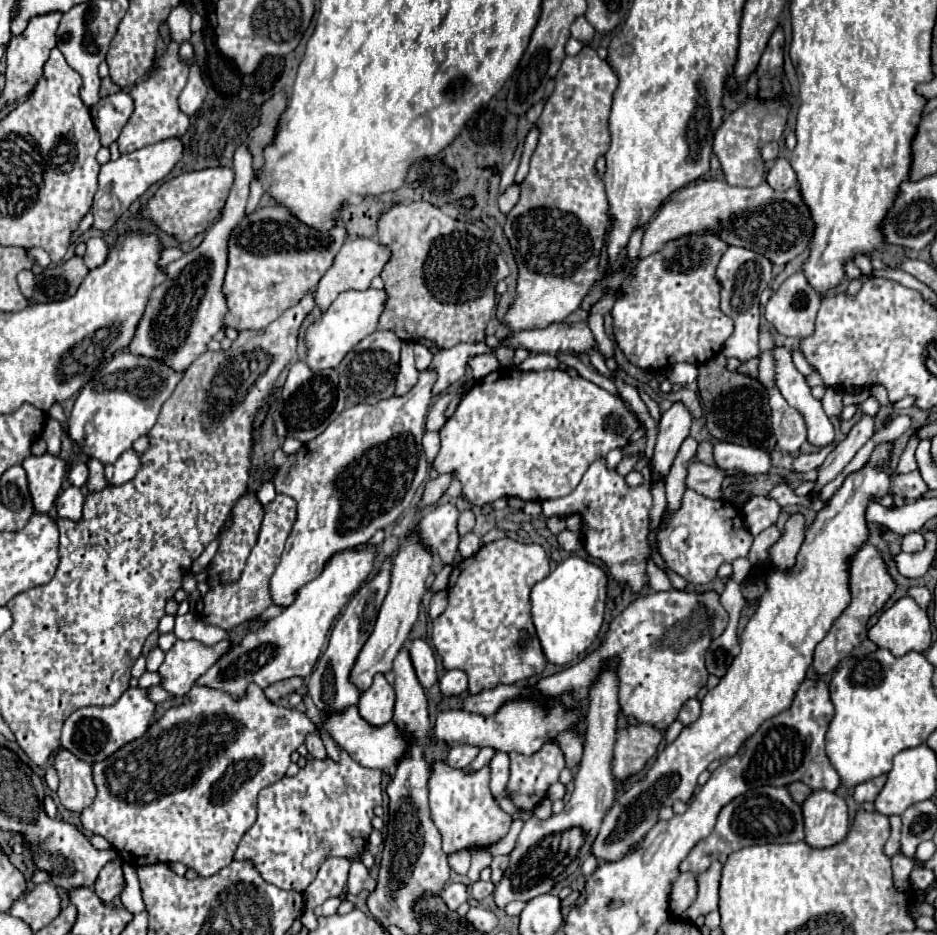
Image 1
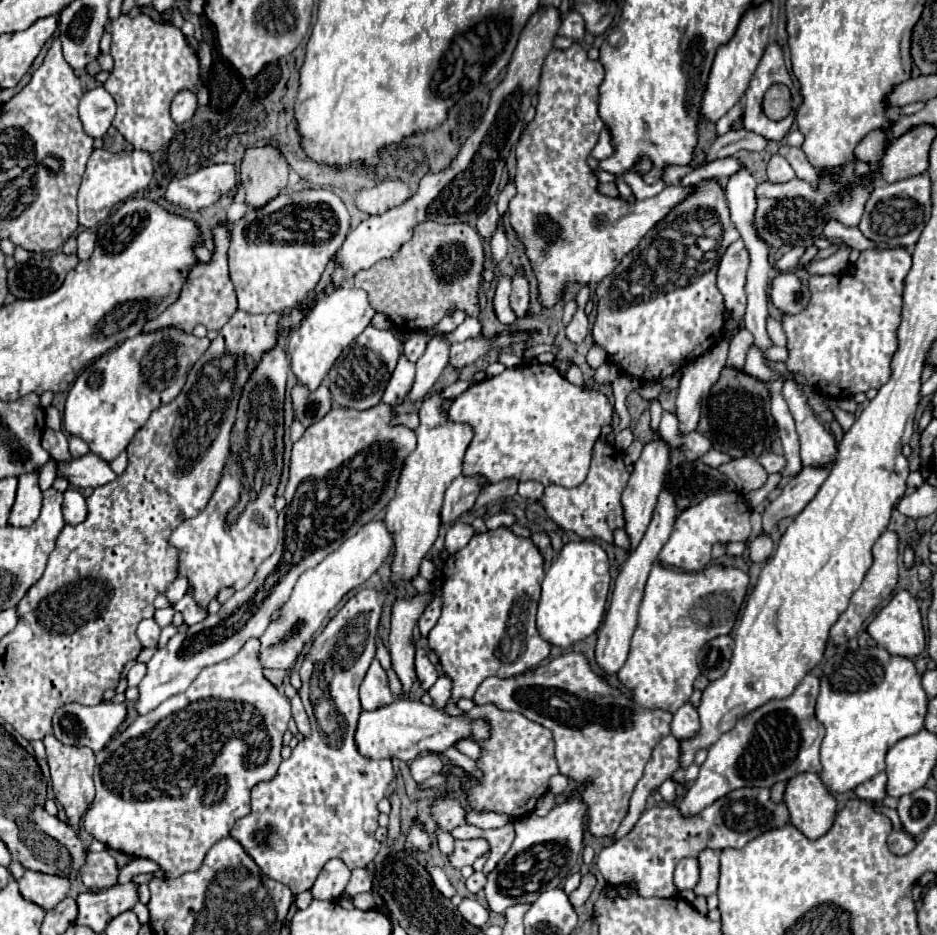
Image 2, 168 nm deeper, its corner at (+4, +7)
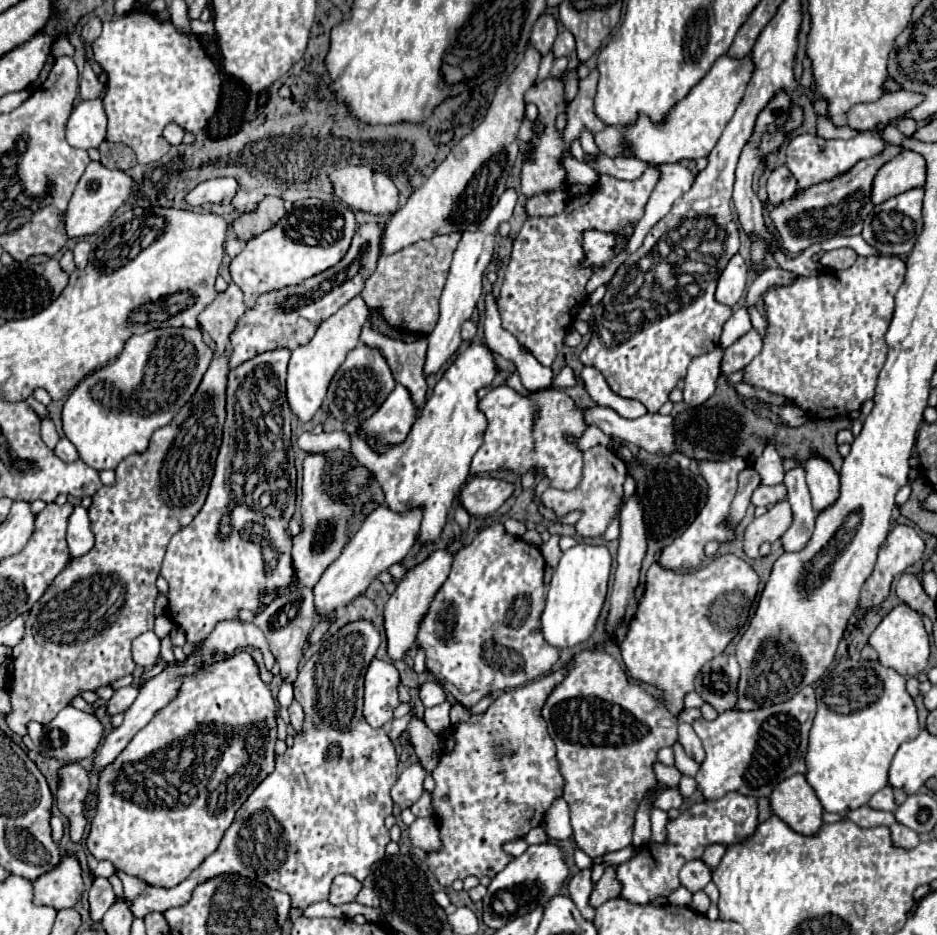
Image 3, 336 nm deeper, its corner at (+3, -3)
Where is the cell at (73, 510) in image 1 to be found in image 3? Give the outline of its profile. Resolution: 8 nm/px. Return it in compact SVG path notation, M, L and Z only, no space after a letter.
M83 506L73 508L73 514L71 514L69 526L67 526L67 544L69 544L73 558L83 556L93 548L91 522L89 522L87 510Z

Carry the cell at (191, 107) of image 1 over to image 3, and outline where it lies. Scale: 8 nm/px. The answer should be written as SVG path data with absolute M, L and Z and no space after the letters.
M169 124L165 130L163 130L163 136L169 144L181 144L183 142L183 136L185 136L185 130L181 126L175 126L175 124Z

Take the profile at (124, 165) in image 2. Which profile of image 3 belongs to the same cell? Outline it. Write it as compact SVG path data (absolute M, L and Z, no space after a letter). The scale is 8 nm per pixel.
M91 162L69 200L69 208L65 214L65 226L69 238L85 238L95 234L117 212L117 208L121 208L127 202L131 190L133 190L133 182L127 172L109 170L101 162Z

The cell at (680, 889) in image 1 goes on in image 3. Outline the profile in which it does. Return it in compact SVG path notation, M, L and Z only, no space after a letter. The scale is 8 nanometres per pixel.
M691 860L679 872L679 882L689 892L699 892L711 882L711 870L701 860Z

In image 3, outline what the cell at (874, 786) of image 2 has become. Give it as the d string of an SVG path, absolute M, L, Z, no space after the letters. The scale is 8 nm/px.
M885 786L881 788L879 792L875 792L869 800L869 806L875 808L875 810L889 810L889 812L895 812L897 806L893 802L893 788L891 786Z

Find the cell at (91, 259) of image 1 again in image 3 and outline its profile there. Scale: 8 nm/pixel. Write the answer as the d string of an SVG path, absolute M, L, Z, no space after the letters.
M81 240L81 242L77 242L77 246L75 246L73 252L75 252L75 264L77 264L77 268L85 268L87 260L89 260L91 244L87 240Z

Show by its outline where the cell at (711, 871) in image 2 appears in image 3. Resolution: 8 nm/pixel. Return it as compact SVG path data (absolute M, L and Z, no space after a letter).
M711 844L711 846L707 846L707 850L705 850L705 854L703 854L701 860L707 864L709 870L715 870L719 866L719 860L721 860L723 854L725 854L725 846Z

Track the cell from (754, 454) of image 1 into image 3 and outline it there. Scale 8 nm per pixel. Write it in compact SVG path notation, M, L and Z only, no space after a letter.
M593 406L585 410L587 424L599 426L609 436L619 436L649 454L671 456L675 454L675 428L671 416L661 414L645 414L635 420L627 420L619 416L611 408Z

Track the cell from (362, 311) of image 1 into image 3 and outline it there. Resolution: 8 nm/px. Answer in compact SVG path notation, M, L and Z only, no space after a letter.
M355 296L317 328L309 344L299 346L291 352L289 370L287 370L287 402L299 420L307 422L315 416L315 412L325 400L327 386L333 374L343 364L345 356L359 344L361 330L367 322L369 322L369 308L361 296Z

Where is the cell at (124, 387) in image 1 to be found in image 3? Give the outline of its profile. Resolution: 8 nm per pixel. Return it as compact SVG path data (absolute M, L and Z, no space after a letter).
M165 328L165 330L151 330L141 336L131 336L117 356L115 362L107 364L105 368L95 370L89 374L67 398L63 406L63 422L65 422L65 436L75 444L81 460L95 470L117 468L117 464L135 452L145 452L151 434L167 426L181 406L195 394L213 352L201 340L201 330L191 328Z

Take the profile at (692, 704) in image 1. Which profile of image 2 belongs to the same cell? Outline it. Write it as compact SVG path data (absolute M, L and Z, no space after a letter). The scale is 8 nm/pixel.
M686 702L672 718L672 734L678 738L678 740L688 740L688 738L694 738L698 736L700 732L700 718L698 718L698 712L696 708Z

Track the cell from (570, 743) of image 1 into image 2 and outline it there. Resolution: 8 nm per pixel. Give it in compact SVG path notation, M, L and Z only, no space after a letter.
M576 650L512 678L486 678L478 686L474 702L494 702L502 710L520 712L554 734L560 774L578 784L580 798L586 802L588 832L596 838L612 836L618 830L628 814L634 786L642 778L654 746L670 734L672 720L666 710L638 706Z

